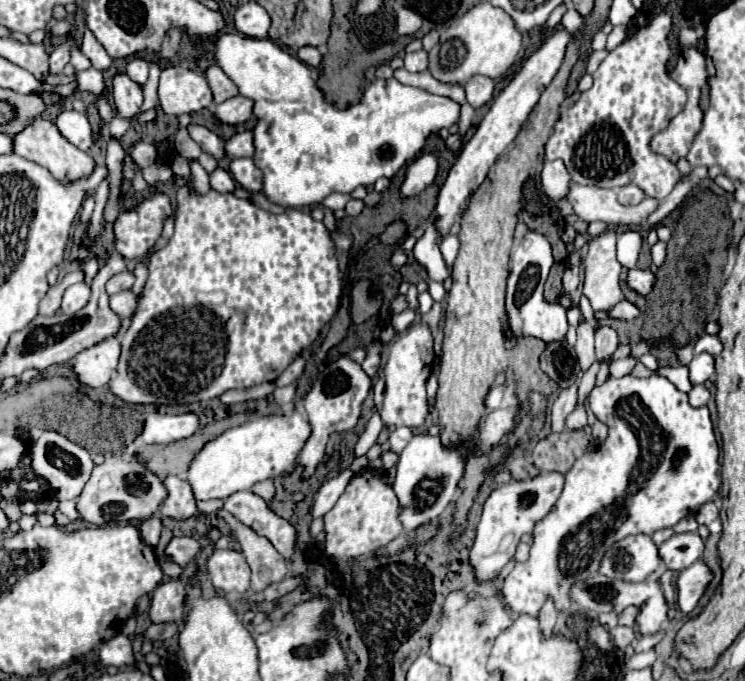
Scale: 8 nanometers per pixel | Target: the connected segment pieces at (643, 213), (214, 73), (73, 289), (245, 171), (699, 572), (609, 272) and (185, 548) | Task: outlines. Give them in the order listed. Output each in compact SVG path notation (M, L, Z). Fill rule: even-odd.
M569 184L565 198L581 220L603 220L609 226L643 226L647 216L659 208L659 200L655 198L645 198L637 206L623 206L615 200L615 190L581 184Z
M211 66L207 72L205 72L205 78L213 90L213 100L219 104L219 102L225 102L233 96L239 94L239 90L235 88L233 80L219 68L219 66Z
M77 282L73 286L69 286L63 294L63 302L61 302L61 312L63 314L75 314L77 310L81 310L91 296L91 288L85 282Z
M251 158L231 160L229 174L235 178L235 182L239 182L249 192L259 192L261 186L263 186L261 172L259 172L259 168L255 168L255 164L253 164Z
M697 560L693 566L679 572L675 588L677 588L677 608L681 610L683 618L697 608L711 580L713 572L703 560Z
M609 228L607 232L595 236L587 244L587 258L583 264L583 296L591 302L595 312L611 310L621 298L621 264L617 260L617 230Z
M183 536L183 538L173 538L165 550L165 554L173 556L173 560L179 564L179 566L187 566L191 560L195 560L199 554L201 554L203 546L195 540L195 538L189 538L189 536Z

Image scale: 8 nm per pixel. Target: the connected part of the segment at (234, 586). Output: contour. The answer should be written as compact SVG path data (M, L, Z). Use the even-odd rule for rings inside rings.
M215 550L207 560L207 572L217 590L239 594L247 594L249 590L249 566L241 552Z

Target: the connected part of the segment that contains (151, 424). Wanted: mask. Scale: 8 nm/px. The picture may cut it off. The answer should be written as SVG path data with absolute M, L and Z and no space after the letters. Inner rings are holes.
M153 412L145 418L141 438L145 444L171 444L181 438L193 436L199 430L199 418L195 414L159 414Z

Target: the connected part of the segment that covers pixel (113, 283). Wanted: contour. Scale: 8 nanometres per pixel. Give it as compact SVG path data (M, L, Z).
M129 270L119 272L119 274L115 274L115 276L105 284L105 290L107 290L107 294L109 294L109 296L111 296L111 294L117 294L117 292L121 292L121 290L131 288L133 280L135 280L133 272L129 272Z

